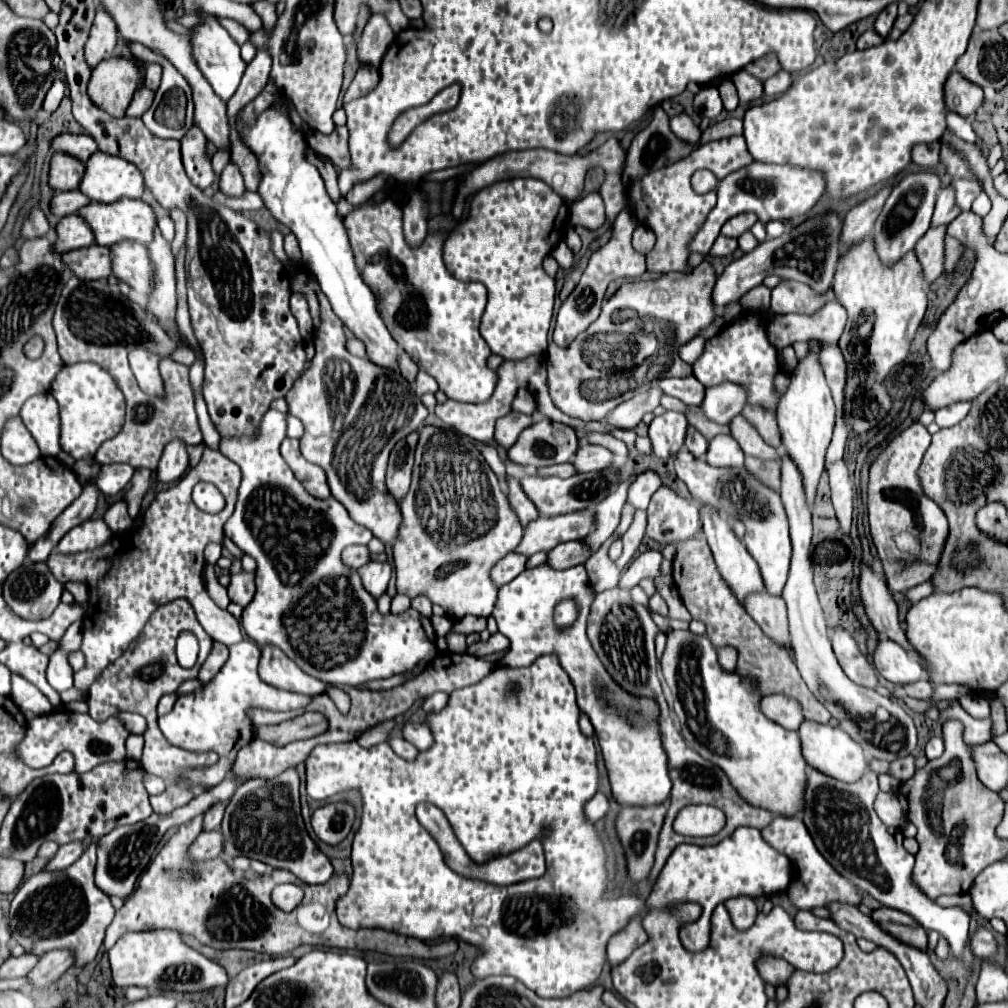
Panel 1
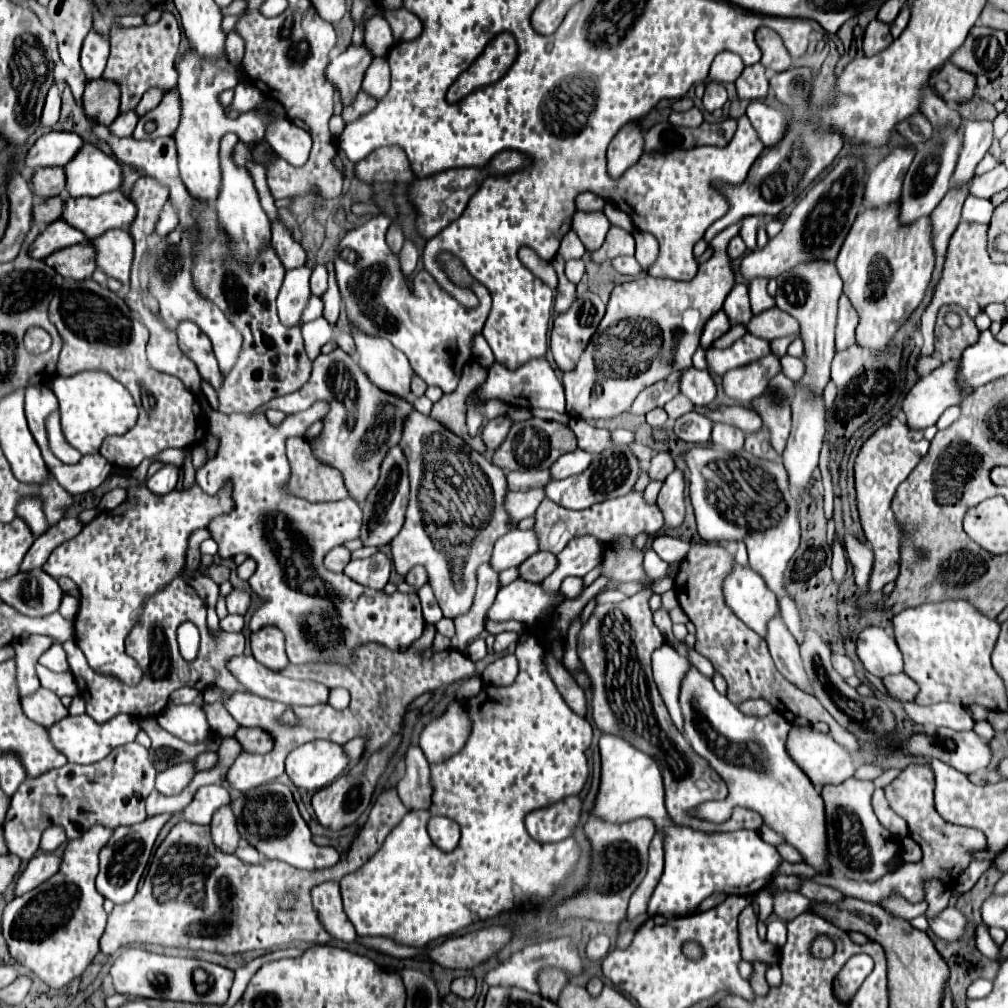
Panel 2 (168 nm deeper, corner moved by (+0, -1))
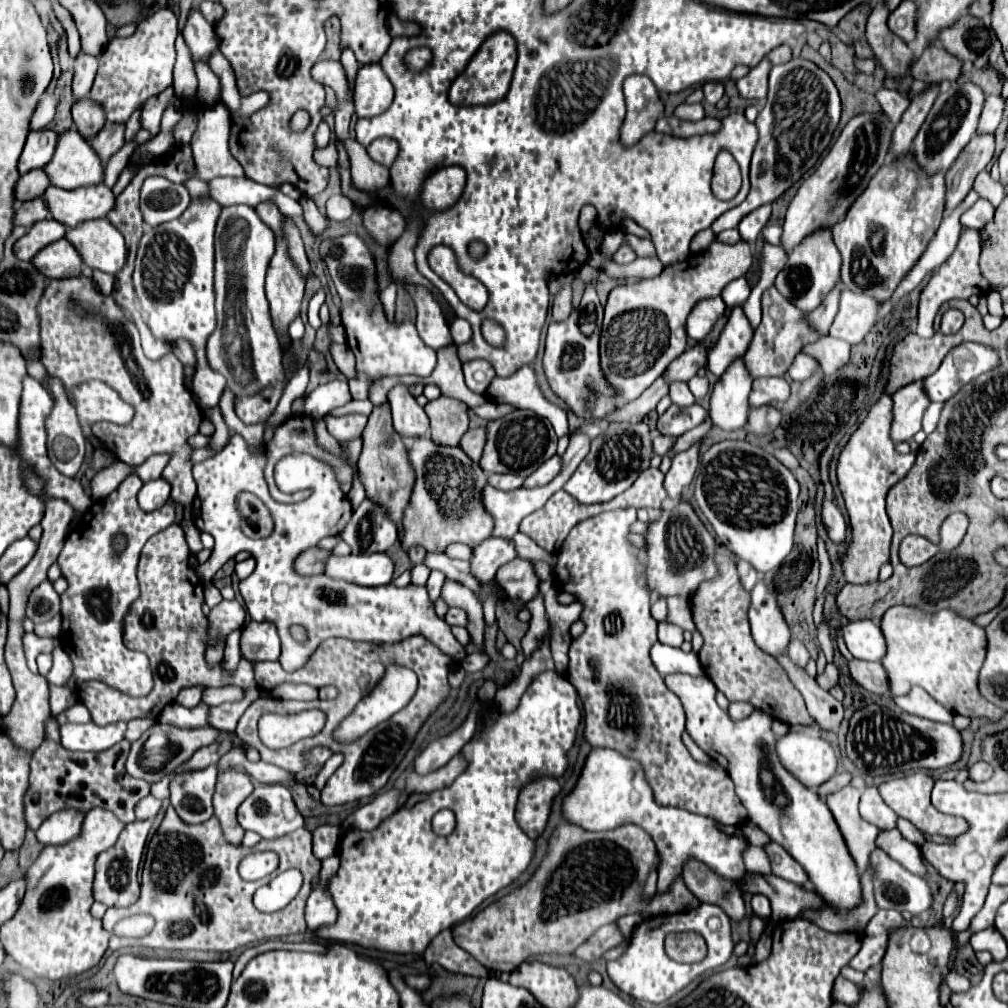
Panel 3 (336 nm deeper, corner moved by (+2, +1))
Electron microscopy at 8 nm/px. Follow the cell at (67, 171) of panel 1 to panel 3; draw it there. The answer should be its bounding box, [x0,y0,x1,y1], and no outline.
[16,169,50,201]

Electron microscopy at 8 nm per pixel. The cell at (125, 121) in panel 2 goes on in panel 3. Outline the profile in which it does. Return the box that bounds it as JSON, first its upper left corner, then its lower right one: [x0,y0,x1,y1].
[90,125,124,163]

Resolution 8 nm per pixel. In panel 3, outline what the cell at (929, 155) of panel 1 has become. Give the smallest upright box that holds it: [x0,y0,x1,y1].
[876,87,910,123]

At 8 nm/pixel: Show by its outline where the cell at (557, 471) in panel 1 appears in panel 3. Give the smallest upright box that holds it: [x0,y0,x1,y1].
[488,473,524,491]

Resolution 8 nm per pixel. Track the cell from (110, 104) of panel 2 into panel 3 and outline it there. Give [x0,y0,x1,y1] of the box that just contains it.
[74,99,104,139]

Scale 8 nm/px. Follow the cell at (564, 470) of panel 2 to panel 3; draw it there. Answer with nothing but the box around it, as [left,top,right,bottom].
[522,457,562,487]

